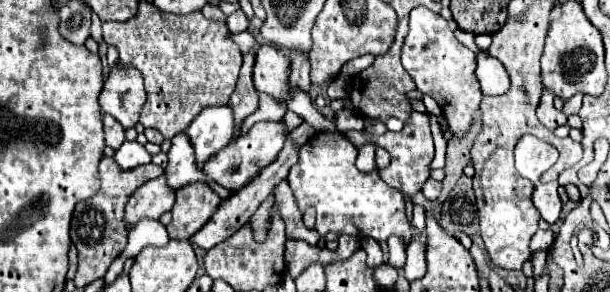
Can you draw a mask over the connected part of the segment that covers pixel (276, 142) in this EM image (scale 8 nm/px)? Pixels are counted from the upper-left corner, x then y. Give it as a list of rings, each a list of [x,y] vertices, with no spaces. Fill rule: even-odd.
[[[276,121],[276,123],[256,123],[252,127],[252,131],[248,131],[246,135],[242,135],[238,141],[230,143],[228,147],[224,147],[220,153],[216,153],[206,165],[204,165],[204,173],[216,181],[218,185],[230,189],[230,191],[238,191],[242,189],[252,177],[256,177],[266,165],[270,165],[278,153],[284,147],[284,141],[288,137],[286,125],[284,121]]]

